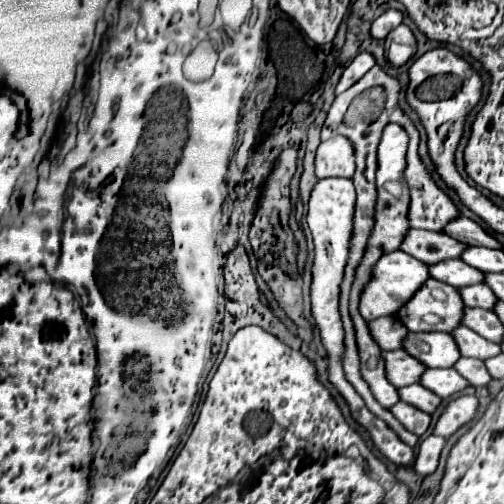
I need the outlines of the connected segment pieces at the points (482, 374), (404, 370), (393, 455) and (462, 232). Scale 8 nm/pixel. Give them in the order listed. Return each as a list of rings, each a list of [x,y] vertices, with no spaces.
[[[460,358],[460,362],[456,362],[454,366],[472,386],[486,386],[492,376],[488,374],[486,366],[482,360],[476,360],[476,358]]]
[[[404,350],[384,352],[384,360],[386,360],[386,366],[388,366],[388,380],[396,388],[418,384],[422,374],[426,372],[426,366]]]
[[[374,440],[374,444],[390,462],[402,464],[402,466],[412,464],[414,450],[408,444],[404,444],[402,440]]]
[[[466,216],[456,218],[456,222],[450,222],[444,228],[444,232],[452,234],[452,238],[460,238],[460,242],[468,242],[468,246],[486,246],[486,248],[496,248],[496,250],[502,248],[502,244],[492,234],[488,234],[478,222]]]

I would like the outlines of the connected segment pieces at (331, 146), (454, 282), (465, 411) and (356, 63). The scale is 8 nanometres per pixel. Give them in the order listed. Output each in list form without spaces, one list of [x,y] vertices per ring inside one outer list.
[[[334,136],[318,146],[315,174],[319,179],[342,177],[352,179],[356,172],[354,144],[346,136]]]
[[[462,260],[460,262],[438,262],[436,266],[430,266],[430,276],[454,288],[484,284],[484,272],[468,266]]]
[[[460,396],[460,398],[452,400],[446,406],[446,410],[442,412],[442,416],[434,428],[434,434],[444,436],[444,438],[452,436],[464,424],[472,422],[476,412],[478,412],[478,398],[476,396]]]
[[[370,52],[358,54],[358,56],[352,60],[352,64],[344,70],[344,74],[342,74],[342,78],[340,78],[338,86],[336,86],[336,94],[342,94],[342,92],[348,90],[352,84],[356,84],[374,64],[376,64],[376,58],[374,58]]]

